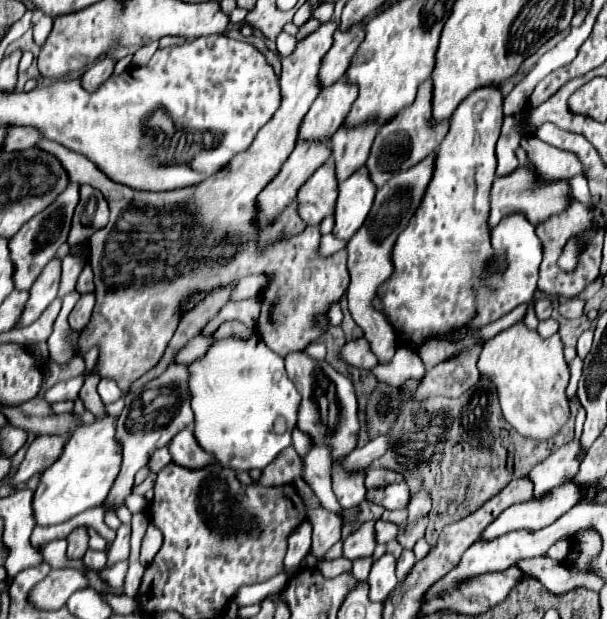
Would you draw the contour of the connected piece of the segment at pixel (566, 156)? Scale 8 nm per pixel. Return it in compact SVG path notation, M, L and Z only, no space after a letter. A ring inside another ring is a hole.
M536 136L524 138L520 146L528 152L530 164L536 164L536 170L538 170L540 178L542 176L548 178L548 180L550 180L550 176L572 178L572 176L584 172L584 166L574 152L558 150L558 148L538 140Z

